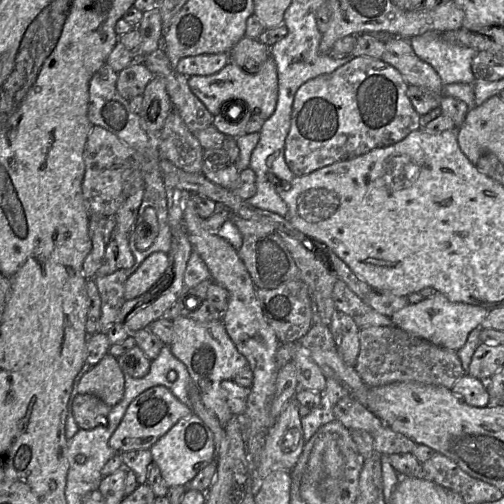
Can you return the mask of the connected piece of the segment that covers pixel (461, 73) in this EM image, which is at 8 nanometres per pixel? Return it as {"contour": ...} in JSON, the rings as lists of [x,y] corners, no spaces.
{"contour":[[[427,32],[410,39],[416,55],[427,62],[440,76],[444,85],[473,84],[476,80],[471,64],[477,51],[451,40],[447,34]]]}

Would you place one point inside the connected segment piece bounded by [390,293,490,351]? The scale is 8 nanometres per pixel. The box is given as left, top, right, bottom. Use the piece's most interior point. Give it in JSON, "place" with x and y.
{"place":[444,323]}

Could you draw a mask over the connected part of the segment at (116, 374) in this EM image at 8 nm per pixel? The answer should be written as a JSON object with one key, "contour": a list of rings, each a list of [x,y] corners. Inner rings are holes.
{"contour":[[[107,353],[80,379],[78,394],[93,394],[113,407],[123,398],[125,390],[124,373],[118,359]]]}

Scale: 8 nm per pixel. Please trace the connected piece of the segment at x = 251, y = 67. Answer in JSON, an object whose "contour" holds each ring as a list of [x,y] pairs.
{"contour":[[[244,36],[229,51],[229,61],[243,70],[255,72],[271,55],[269,46],[259,39]]]}

